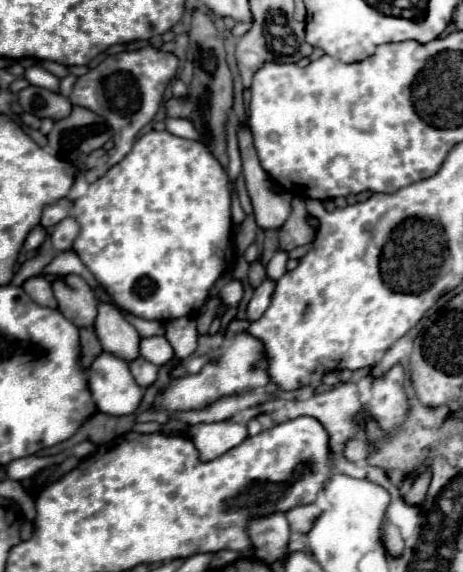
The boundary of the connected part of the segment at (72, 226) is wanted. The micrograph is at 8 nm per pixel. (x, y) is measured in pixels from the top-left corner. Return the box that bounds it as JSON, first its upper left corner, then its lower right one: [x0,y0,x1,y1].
[51,216,79,252]

